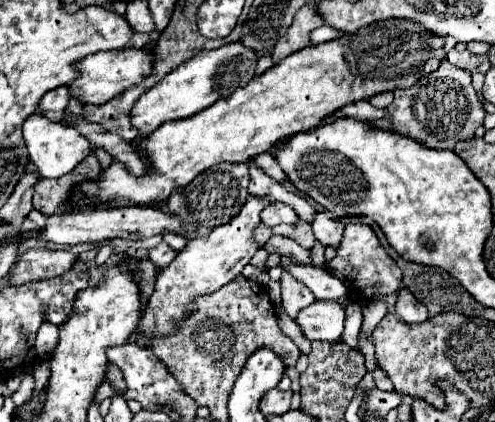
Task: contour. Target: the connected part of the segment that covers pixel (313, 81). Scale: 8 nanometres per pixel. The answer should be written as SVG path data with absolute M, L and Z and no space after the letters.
M390 20L390 22L378 22L374 26L366 26L358 30L358 34L344 34L342 38L330 40L326 44L308 46L300 52L290 54L286 60L278 62L262 76L252 78L246 88L234 90L230 98L218 100L218 104L210 106L210 110L202 110L202 114L196 114L194 118L186 118L186 122L166 122L166 126L160 126L154 134L150 134L150 138L142 138L140 148L150 158L154 168L150 174L136 178L128 174L124 166L112 162L112 166L104 170L98 180L82 182L76 188L76 192L94 196L98 202L120 202L122 206L126 206L128 202L140 206L150 202L160 204L168 200L174 188L184 188L188 182L194 180L196 174L208 170L218 162L246 162L248 158L270 150L282 138L316 128L324 116L350 102L366 100L386 90L410 88L414 82L418 82L420 76L434 72L438 64L446 58L446 54L442 52L442 44L444 44L442 38L426 32L422 26L414 22Z

